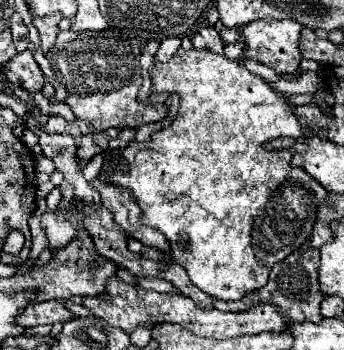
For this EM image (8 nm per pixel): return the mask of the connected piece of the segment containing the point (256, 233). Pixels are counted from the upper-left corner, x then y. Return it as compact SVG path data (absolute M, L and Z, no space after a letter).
M178 49L178 53L172 57L172 61L154 63L150 67L150 77L152 77L152 93L164 93L164 91L178 93L178 97L180 97L178 115L174 117L170 127L164 127L164 129L152 133L148 143L128 143L128 147L120 149L118 153L114 149L108 149L106 155L104 155L104 165L102 165L100 173L98 173L98 177L102 181L110 183L110 185L120 185L120 187L124 187L124 189L128 189L132 193L134 201L142 209L140 223L160 231L168 239L174 261L178 265L186 267L186 273L188 273L190 281L200 291L208 293L214 299L238 301L238 299L244 297L244 293L264 287L274 263L282 261L284 257L288 257L290 253L300 249L302 243L306 243L310 239L310 235L312 235L316 209L318 209L320 201L328 195L328 191L316 179L312 179L308 173L296 171L296 167L290 165L293 155L291 150L266 150L262 147L264 141L270 141L270 139L276 139L276 137L302 137L302 135L306 135L306 131L300 127L298 117L292 113L292 105L288 105L288 101L286 101L286 97L282 93L274 91L262 77L252 75L240 61L230 61L224 55L216 55L216 53L210 53L210 51L204 51L204 49L202 51L198 51L198 49L190 49L190 51Z

